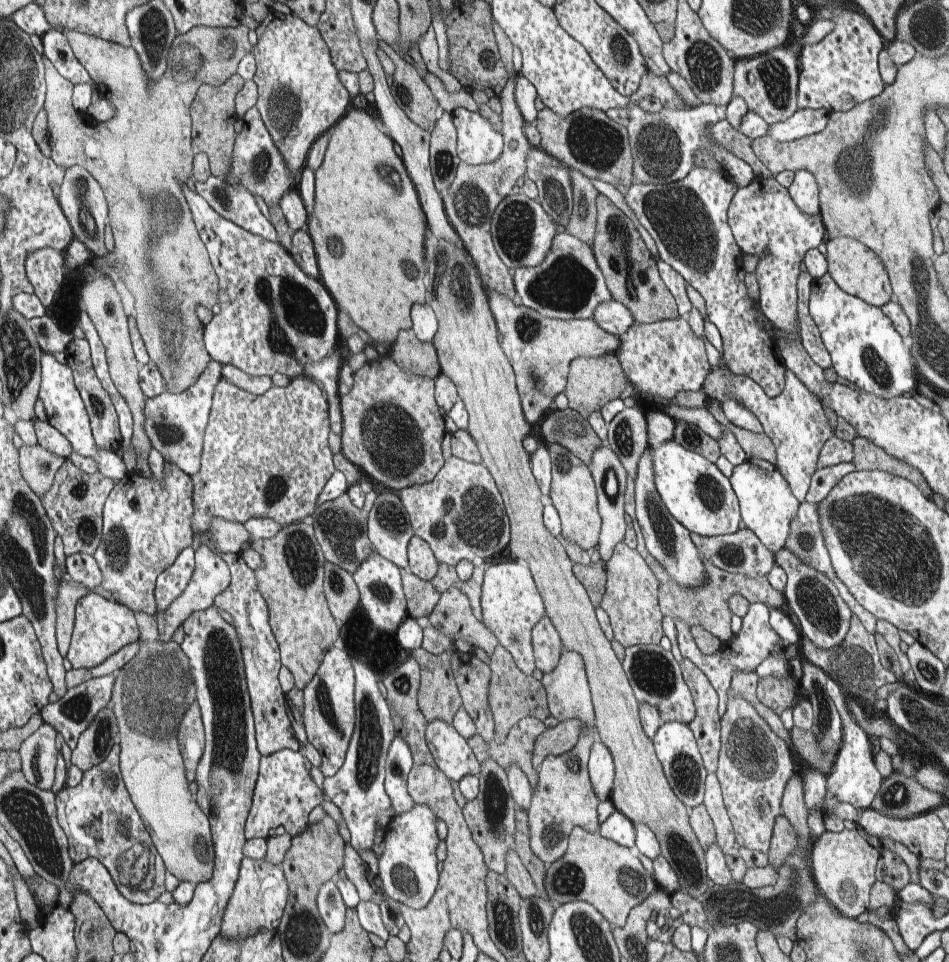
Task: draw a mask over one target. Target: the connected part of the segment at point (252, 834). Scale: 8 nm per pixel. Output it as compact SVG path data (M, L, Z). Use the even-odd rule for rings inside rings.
M282 749L274 755L262 756L254 804L247 816L247 838L267 839L278 826L284 826L285 832L291 837L302 835L307 830L308 816L318 804L322 804L324 797L323 790L316 786L304 762L306 758L302 758L299 750Z

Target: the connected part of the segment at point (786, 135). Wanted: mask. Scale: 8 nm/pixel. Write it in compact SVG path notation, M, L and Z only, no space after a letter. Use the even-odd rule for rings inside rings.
M825 108L798 109L787 121L770 125L768 135L780 142L790 142L821 133L827 127L829 113Z

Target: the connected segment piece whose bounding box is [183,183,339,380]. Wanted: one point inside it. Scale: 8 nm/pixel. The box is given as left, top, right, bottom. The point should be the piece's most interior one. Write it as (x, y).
(275, 319)

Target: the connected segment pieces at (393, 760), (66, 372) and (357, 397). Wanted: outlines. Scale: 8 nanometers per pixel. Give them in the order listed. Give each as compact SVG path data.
M396 735L392 739L385 760L385 791L390 797L394 815L415 808L416 803L407 789L407 780L413 765L413 754L409 744Z
M43 352L41 356L39 398L45 406L47 420L70 441L74 452L94 459L98 463L100 472L112 480L122 480L126 476L128 470L123 457L119 457L112 451L98 448L91 431L88 411L80 393L76 390L75 380L72 378L72 369L66 363L58 362L50 353Z
M384 356L375 361L366 361L356 372L353 373L353 385L348 394L340 397L340 406L343 408L343 431L341 432L341 453L352 464L355 464L363 473L364 478L372 478L380 484L384 484L386 488L406 488L415 484L424 484L435 479L439 474L438 470L443 468L444 460L442 460L442 450L440 450L440 440L444 436L444 418L440 414L439 404L434 400L434 379L432 377L423 377L416 373L411 373L404 369L401 365L397 365L392 358L386 360Z

